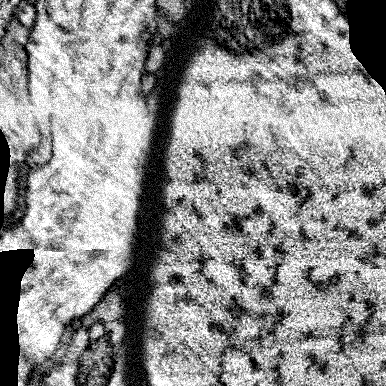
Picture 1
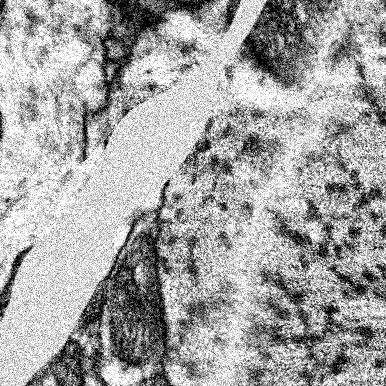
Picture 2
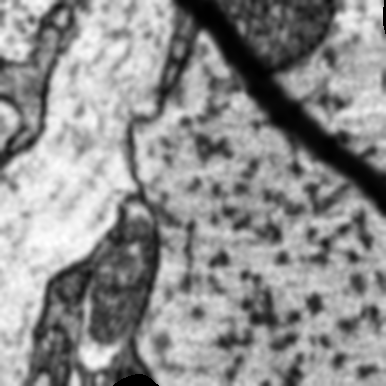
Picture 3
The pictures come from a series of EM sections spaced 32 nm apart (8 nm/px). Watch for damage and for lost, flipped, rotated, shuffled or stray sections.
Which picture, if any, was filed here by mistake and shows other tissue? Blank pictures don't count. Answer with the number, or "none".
none

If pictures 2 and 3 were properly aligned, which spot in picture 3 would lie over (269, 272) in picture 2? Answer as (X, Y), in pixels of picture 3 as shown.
(249, 272)

